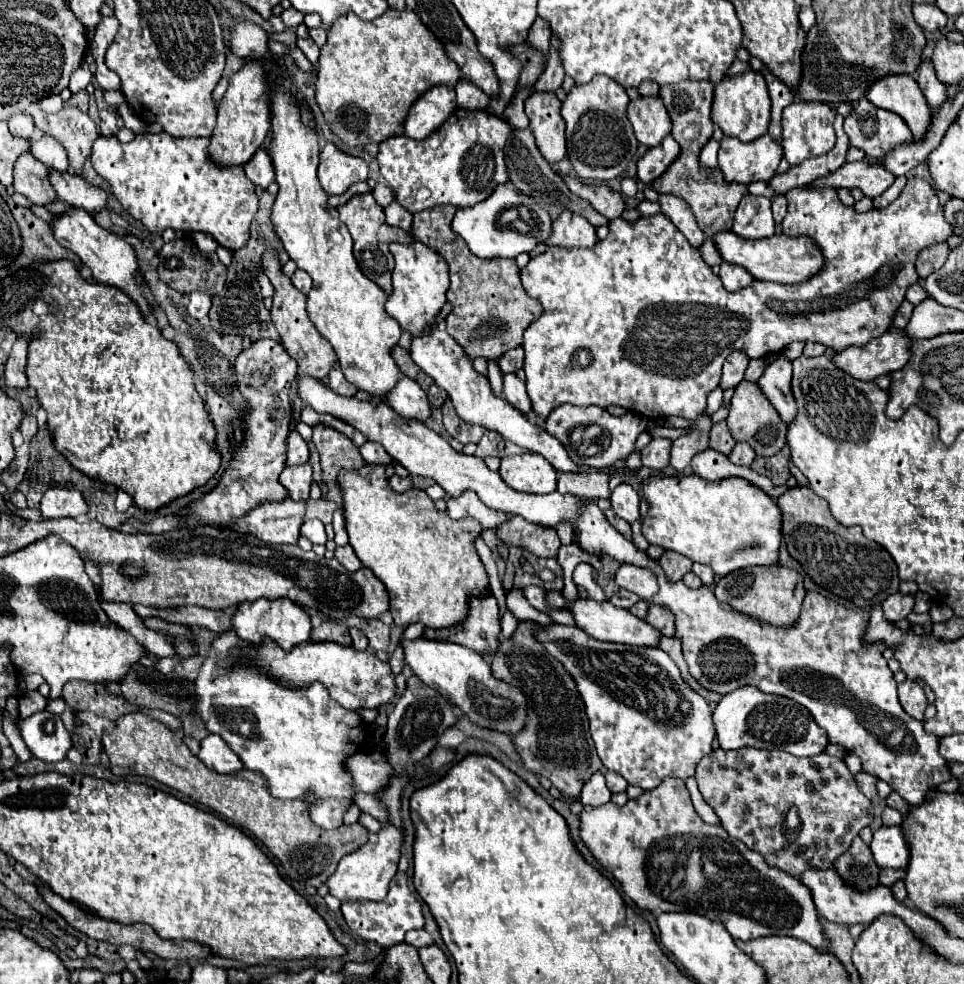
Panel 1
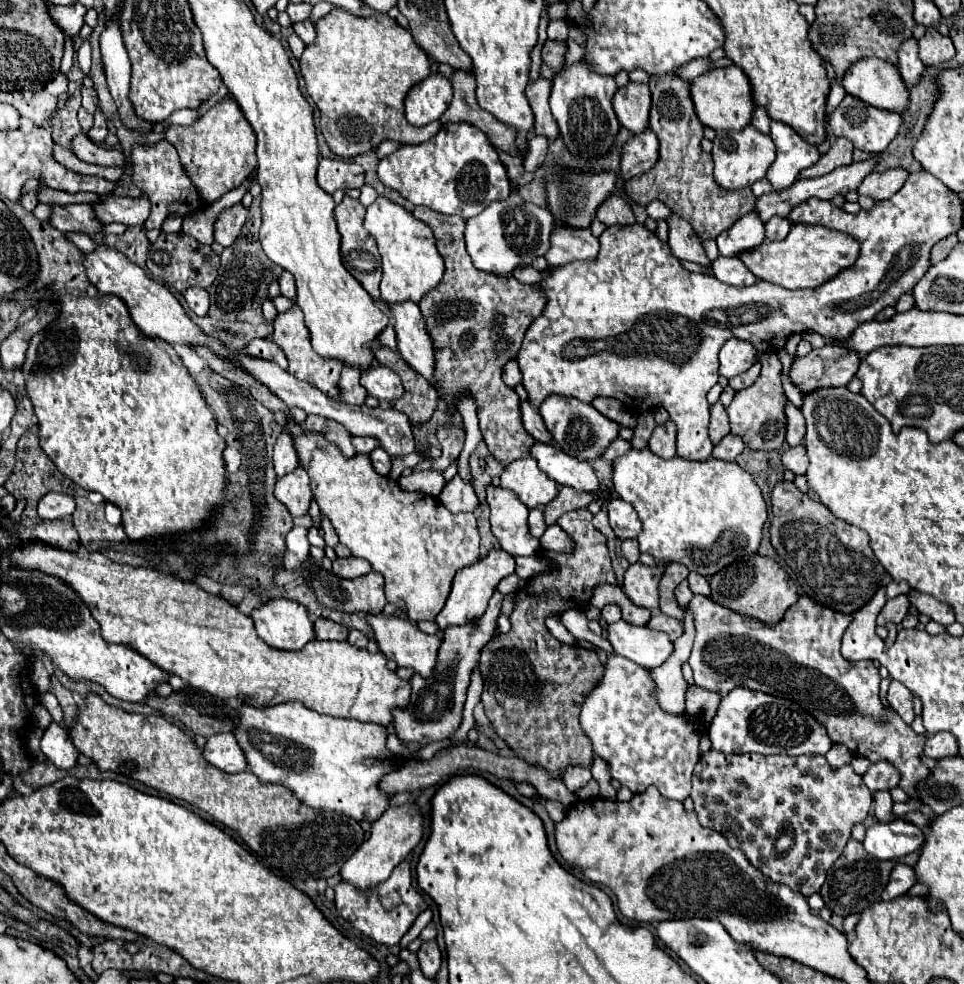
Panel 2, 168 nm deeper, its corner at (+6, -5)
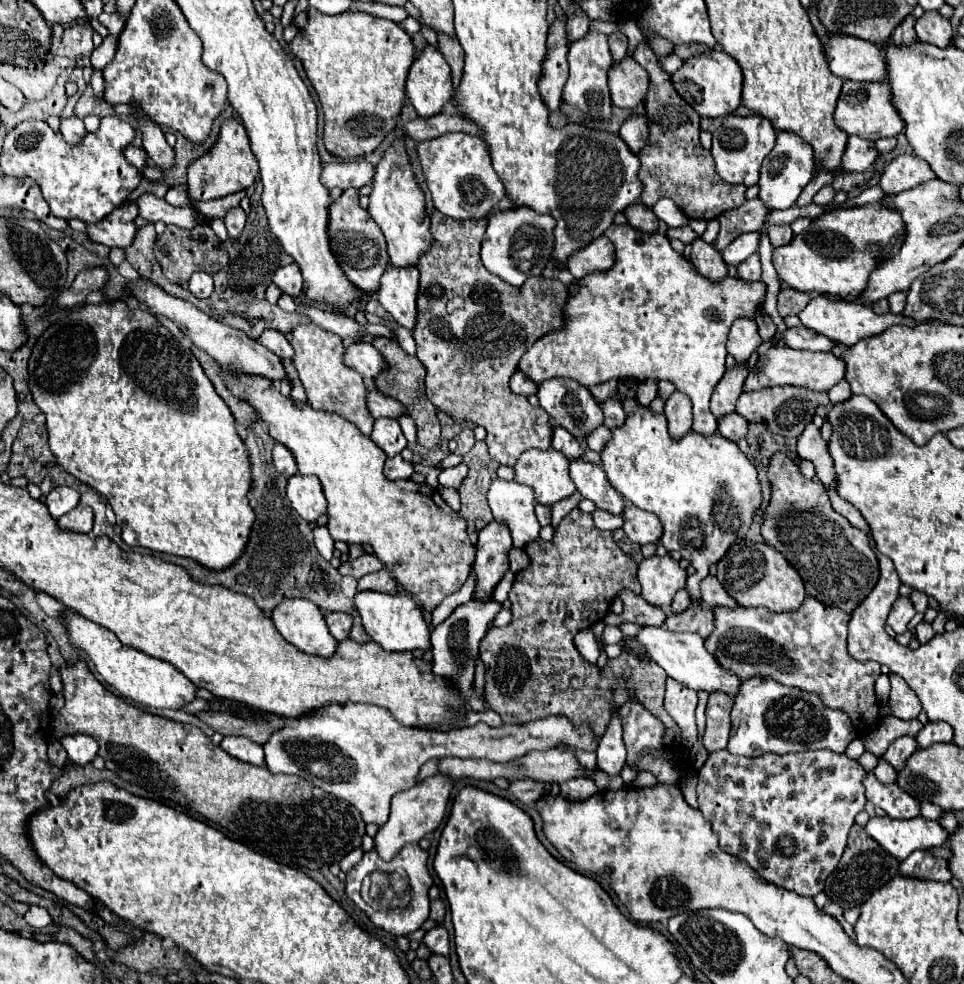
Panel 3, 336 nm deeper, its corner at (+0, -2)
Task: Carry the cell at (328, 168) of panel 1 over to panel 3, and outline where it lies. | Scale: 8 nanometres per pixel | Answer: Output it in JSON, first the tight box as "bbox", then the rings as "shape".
{"bbox":[321,160,375,190],"shape":[[[357,160],[357,162],[329,162],[323,166],[321,172],[321,184],[329,190],[333,188],[361,188],[365,184],[371,182],[375,168],[365,162],[365,160]]]}

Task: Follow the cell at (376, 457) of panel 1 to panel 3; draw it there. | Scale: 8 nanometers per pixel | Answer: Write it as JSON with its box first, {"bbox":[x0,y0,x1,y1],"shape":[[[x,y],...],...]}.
{"bbox":[385,454,413,480],"shape":[[[399,454],[393,458],[385,460],[385,476],[391,480],[401,480],[401,478],[411,478],[413,476],[413,464],[405,462]]]}

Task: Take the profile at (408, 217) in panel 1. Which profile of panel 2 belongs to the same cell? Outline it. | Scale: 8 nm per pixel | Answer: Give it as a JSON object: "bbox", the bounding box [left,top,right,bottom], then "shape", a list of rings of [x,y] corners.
{"bbox":[365,195,443,303],"shape":[[[379,195],[373,205],[367,207],[365,229],[375,237],[381,263],[383,263],[383,281],[381,281],[381,299],[385,303],[401,301],[419,301],[425,293],[437,287],[443,277],[443,257],[435,247],[435,237],[429,225],[415,219],[401,205]]]}

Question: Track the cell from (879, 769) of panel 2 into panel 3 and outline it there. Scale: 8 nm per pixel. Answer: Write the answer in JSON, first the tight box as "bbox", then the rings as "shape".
{"bbox":[881,736,917,772],"shape":[[[901,736],[897,740],[891,742],[891,746],[887,748],[887,752],[881,756],[887,764],[891,764],[897,772],[901,772],[907,764],[907,758],[911,756],[911,752],[917,750],[917,744],[915,744],[915,738],[911,736]]]}

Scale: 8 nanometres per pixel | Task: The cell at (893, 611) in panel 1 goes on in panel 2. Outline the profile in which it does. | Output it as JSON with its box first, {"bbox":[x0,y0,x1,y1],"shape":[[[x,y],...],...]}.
{"bbox":[877,595,909,627],"shape":[[[899,595],[899,597],[887,601],[887,605],[883,607],[883,611],[877,617],[877,623],[881,627],[885,627],[887,623],[899,625],[903,621],[903,617],[907,615],[907,611],[909,611],[909,599],[907,599],[907,595]]]}

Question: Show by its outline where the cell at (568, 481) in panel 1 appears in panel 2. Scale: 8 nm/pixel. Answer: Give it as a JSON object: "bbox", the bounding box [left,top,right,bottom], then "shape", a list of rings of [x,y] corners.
{"bbox":[545,487,593,525],"shape":[[[561,487],[559,495],[551,503],[545,505],[545,521],[547,521],[547,525],[555,525],[563,513],[569,513],[573,509],[583,509],[591,501],[593,501],[591,493],[575,491],[571,487]]]}

